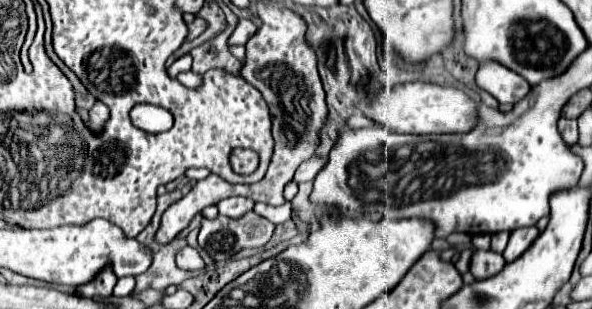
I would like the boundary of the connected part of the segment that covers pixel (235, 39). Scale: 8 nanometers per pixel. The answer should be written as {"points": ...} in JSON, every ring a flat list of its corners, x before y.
{"points":[[238,19,238,25,236,25,234,33,230,35,228,43,230,45,244,45,250,39,250,35,254,35,256,29,258,27,256,27,254,21,250,21,250,19]]}

